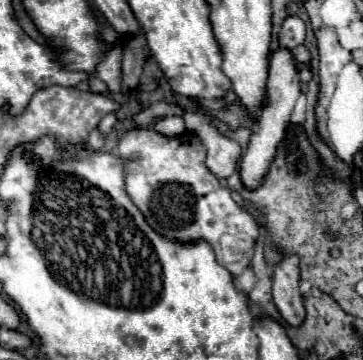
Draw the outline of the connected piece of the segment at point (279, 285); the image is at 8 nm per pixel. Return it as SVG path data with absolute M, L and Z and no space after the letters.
M296 253L284 255L276 269L274 269L274 277L272 277L272 295L274 295L274 303L280 309L282 317L290 323L290 325L300 325L306 317L304 311L304 299L298 291L298 281L300 281L300 257Z

